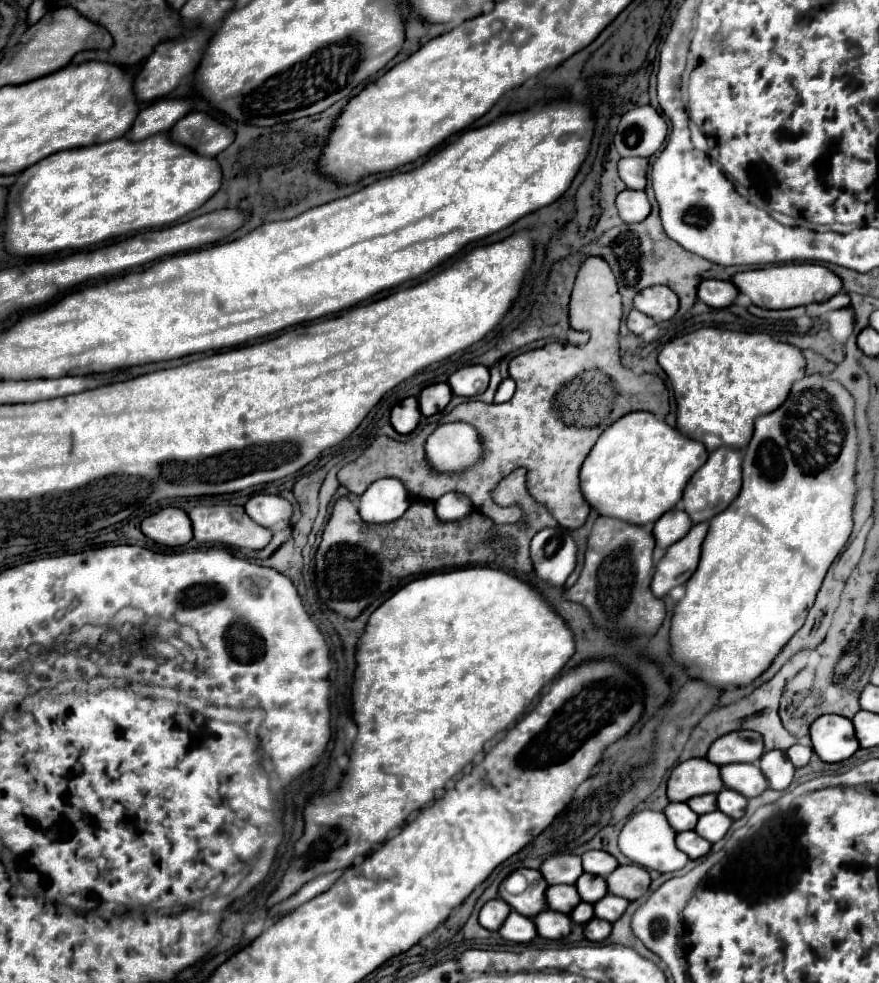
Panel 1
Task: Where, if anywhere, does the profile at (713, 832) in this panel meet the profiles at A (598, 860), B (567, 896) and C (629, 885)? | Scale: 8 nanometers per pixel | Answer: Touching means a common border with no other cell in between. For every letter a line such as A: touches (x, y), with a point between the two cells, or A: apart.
A: apart
B: apart
C: apart

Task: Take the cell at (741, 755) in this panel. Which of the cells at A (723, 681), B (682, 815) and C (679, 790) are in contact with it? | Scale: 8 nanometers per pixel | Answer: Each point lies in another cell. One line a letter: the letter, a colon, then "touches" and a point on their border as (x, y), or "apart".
A: apart
B: apart
C: touches (712, 762)

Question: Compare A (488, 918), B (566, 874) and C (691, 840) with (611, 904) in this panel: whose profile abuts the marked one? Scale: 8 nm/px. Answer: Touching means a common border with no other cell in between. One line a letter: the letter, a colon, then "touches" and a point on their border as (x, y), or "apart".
A: apart
B: apart
C: apart

